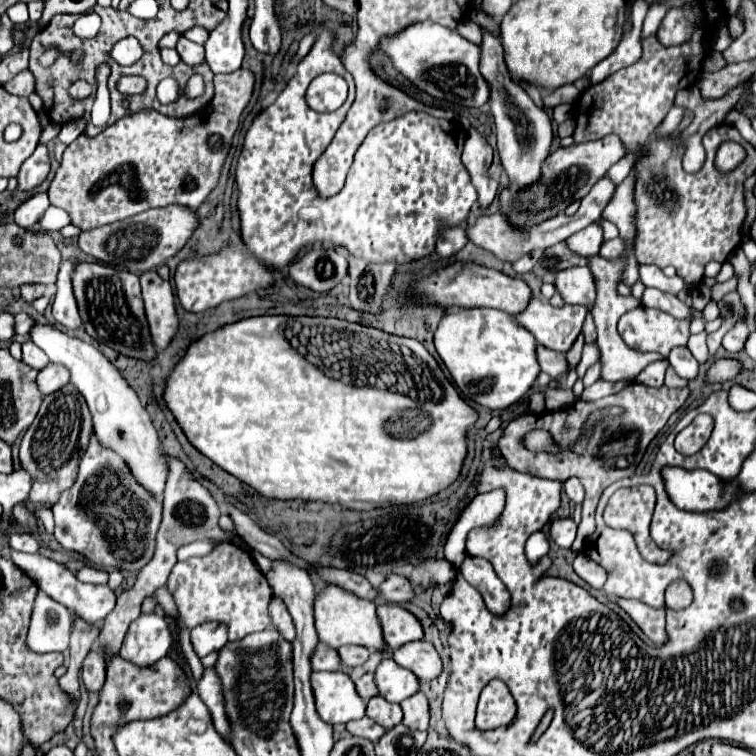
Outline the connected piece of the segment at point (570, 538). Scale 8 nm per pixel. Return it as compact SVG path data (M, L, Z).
M553 519L551 523L551 539L565 549L571 549L573 541L575 541L575 533L577 533L577 525L573 523L573 519Z

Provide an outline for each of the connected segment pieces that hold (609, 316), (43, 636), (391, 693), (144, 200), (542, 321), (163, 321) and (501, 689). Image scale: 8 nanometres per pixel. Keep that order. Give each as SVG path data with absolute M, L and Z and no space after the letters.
M589 257L587 259L587 267L591 269L593 277L595 277L595 285L597 285L597 305L593 305L591 313L595 319L595 327L597 327L597 345L601 349L601 379L605 381L623 381L623 379L635 379L651 361L663 359L659 353L637 353L633 349L629 349L625 345L625 341L619 337L617 333L617 321L623 313L627 313L629 309L639 307L639 301L635 297L623 297L617 293L617 285L621 283L621 275L625 271L625 257L617 257L617 259L605 259L605 257Z
M37 591L33 613L31 613L27 645L35 653L65 651L69 647L71 623L73 623L71 615L61 603L53 601L43 591Z
M383 659L379 663L375 669L375 685L379 687L379 695L391 703L401 703L419 691L419 679L393 659Z
M237 69L227 75L215 75L215 97L205 109L197 111L191 117L173 119L157 111L147 111L133 117L123 117L93 139L79 135L63 151L59 169L49 185L47 193L51 205L65 209L71 217L71 223L83 231L133 217L153 207L165 207L173 203L185 205L187 209L197 209L217 185L221 165L239 127L239 117L251 99L253 83L253 73L245 69Z
M531 299L529 307L515 319L535 335L539 345L567 353L581 333L587 311L589 307L585 305L563 305L561 309L557 309L547 301Z
M145 271L141 275L141 287L153 345L157 349L165 349L177 331L175 295L169 281L161 279L157 271Z
M491 681L477 705L477 727L479 729L495 729L501 725L509 725L515 717L515 701L503 681Z

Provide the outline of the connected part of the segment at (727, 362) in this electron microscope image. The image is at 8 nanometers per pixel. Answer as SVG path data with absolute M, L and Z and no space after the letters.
M719 359L719 361L715 361L715 363L709 367L707 381L709 381L709 383L731 381L739 371L741 371L739 361L735 361L735 359Z

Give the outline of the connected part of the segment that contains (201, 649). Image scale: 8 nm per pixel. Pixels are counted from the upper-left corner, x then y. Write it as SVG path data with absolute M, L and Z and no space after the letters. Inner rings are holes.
M201 623L191 629L191 645L199 659L219 651L227 643L227 629L221 623Z

